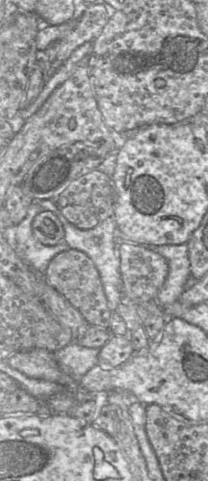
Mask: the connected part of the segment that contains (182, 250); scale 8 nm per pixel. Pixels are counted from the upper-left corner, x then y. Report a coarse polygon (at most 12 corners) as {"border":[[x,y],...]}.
{"border":[[187,243],[151,247],[168,264],[156,296],[166,308],[191,278]]}

